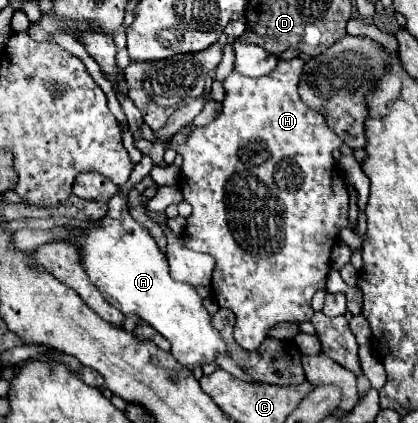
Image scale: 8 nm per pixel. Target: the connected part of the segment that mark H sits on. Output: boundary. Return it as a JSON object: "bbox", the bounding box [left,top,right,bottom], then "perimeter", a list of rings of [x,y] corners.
{"bbox":[176,58,350,350],"perimeter":[[[290,58],[290,60],[280,60],[276,68],[268,76],[240,76],[236,70],[230,72],[230,76],[222,82],[226,88],[226,98],[222,102],[222,112],[218,118],[214,118],[210,124],[202,128],[192,128],[188,140],[184,146],[176,146],[176,152],[182,154],[182,176],[180,176],[180,190],[184,194],[184,200],[192,204],[194,212],[188,218],[188,224],[182,232],[182,240],[190,250],[196,252],[206,252],[216,260],[214,268],[214,296],[220,304],[220,308],[228,308],[236,314],[236,326],[234,326],[234,338],[236,342],[246,348],[246,350],[256,350],[260,342],[266,338],[268,330],[274,328],[280,322],[308,322],[314,314],[312,310],[312,296],[316,290],[326,286],[326,276],[330,270],[330,250],[338,242],[338,228],[350,226],[348,222],[348,190],[340,178],[340,170],[332,158],[332,150],[342,146],[342,140],[326,126],[326,120],[310,110],[298,94],[298,86],[304,74],[304,60],[302,58]]]}

